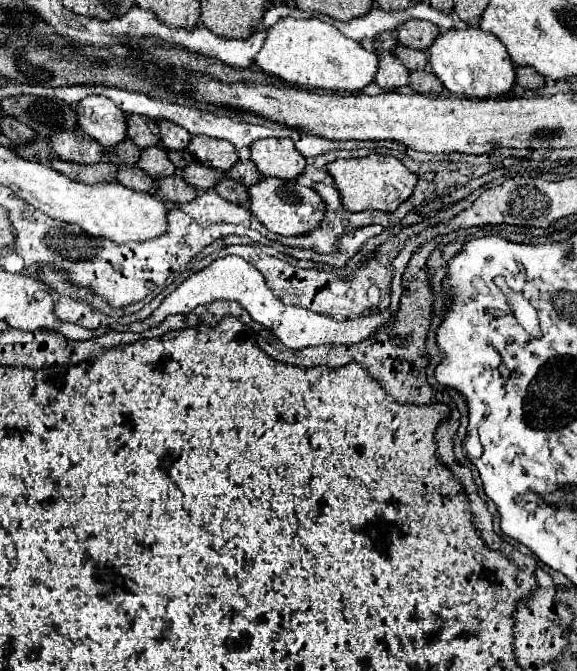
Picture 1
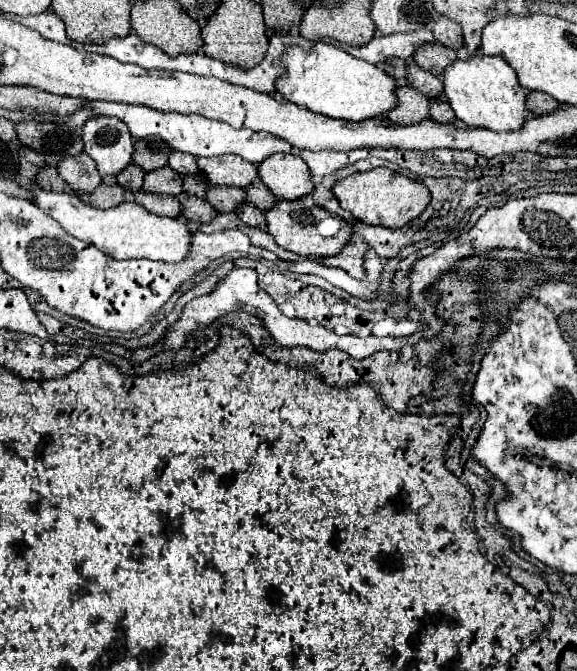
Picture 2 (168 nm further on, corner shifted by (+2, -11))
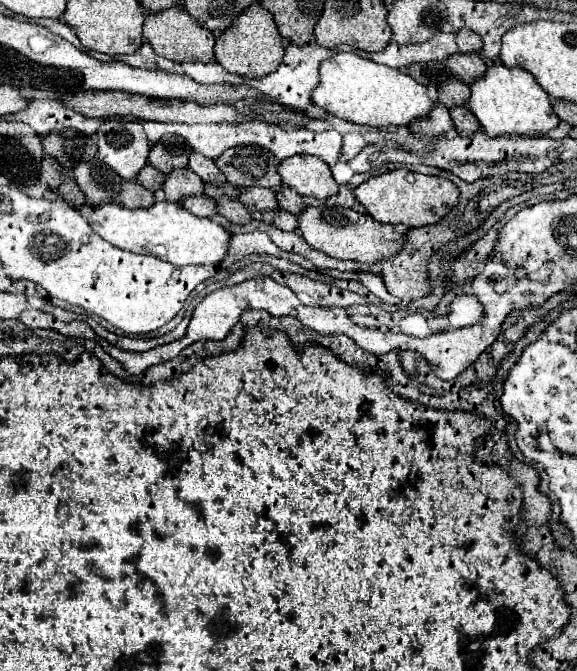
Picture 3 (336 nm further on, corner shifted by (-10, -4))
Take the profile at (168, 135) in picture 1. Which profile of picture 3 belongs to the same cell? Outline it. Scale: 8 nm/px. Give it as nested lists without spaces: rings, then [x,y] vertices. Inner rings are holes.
[[[192,154],[190,156],[190,162],[188,162],[188,168],[192,168],[204,182],[212,182],[212,184],[224,184],[226,178],[222,176],[220,168],[206,156],[200,156],[200,154]]]

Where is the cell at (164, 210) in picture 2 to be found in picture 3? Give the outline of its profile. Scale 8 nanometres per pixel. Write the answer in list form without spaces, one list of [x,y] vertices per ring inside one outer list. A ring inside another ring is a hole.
[[[204,194],[200,196],[188,196],[184,200],[180,200],[180,206],[196,216],[204,216],[204,218],[212,218],[216,216],[216,200],[208,198]]]

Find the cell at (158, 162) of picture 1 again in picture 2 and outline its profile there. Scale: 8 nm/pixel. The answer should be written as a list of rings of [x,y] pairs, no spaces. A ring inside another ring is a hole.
[[[162,167],[160,171],[150,171],[144,177],[144,187],[142,189],[146,193],[178,197],[182,193],[182,175],[174,173],[170,167]]]

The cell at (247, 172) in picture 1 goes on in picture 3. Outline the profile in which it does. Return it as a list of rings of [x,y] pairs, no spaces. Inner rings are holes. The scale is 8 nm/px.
[[[282,186],[282,188],[276,192],[276,196],[278,196],[278,204],[280,204],[280,208],[286,210],[286,212],[298,214],[298,212],[306,206],[304,200],[302,200],[302,196],[296,194],[296,192],[294,192],[292,188],[288,188],[288,186]]]

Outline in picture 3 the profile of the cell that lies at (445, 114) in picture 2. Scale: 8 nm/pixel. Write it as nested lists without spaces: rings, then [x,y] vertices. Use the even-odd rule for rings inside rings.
[[[454,106],[450,110],[450,116],[452,116],[454,128],[458,130],[460,136],[468,136],[468,134],[472,134],[472,132],[476,132],[480,128],[476,116],[466,106]]]

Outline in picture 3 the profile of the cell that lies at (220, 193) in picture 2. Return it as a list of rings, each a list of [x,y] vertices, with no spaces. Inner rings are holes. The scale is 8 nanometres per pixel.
[[[262,186],[246,188],[246,190],[238,196],[238,200],[240,200],[250,212],[254,212],[252,216],[256,216],[256,212],[262,212],[262,210],[276,210],[276,208],[278,208],[274,190],[268,190],[268,188],[262,188]]]

